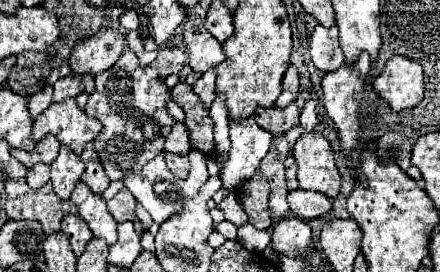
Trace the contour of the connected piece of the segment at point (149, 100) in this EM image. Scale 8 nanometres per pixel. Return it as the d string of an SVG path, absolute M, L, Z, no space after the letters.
M163 47L159 49L157 59L147 67L139 65L135 51L125 49L107 71L95 77L95 91L89 95L85 113L103 123L103 129L95 139L95 151L109 179L123 179L123 175L139 171L147 161L163 151L163 143L171 127L177 123L165 107L171 99L171 91L163 79L177 75L185 65L185 49Z

